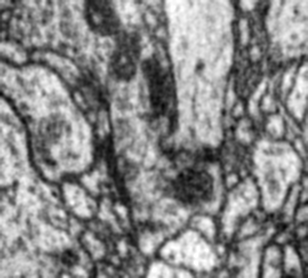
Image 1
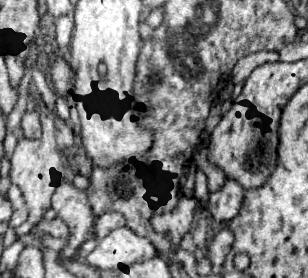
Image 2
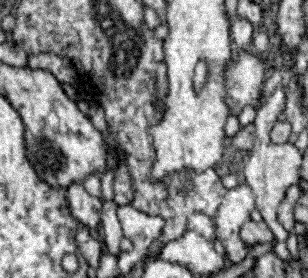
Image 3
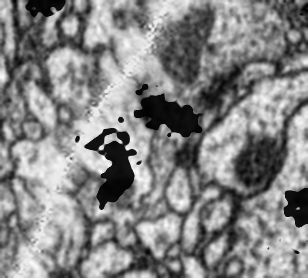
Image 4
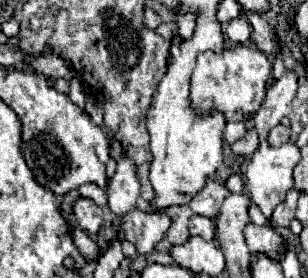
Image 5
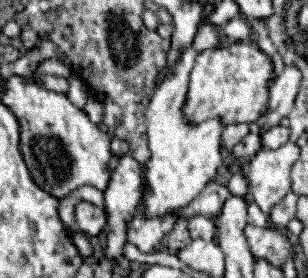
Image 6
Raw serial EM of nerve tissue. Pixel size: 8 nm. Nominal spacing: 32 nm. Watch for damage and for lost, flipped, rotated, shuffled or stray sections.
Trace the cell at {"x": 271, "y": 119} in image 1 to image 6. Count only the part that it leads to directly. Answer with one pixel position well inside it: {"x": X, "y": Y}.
{"x": 278, "y": 136}

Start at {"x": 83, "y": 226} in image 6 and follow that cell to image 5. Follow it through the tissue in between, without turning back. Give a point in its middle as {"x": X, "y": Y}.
{"x": 90, "y": 217}

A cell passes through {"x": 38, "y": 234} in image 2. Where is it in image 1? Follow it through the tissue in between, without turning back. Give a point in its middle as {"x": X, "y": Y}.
{"x": 250, "y": 228}

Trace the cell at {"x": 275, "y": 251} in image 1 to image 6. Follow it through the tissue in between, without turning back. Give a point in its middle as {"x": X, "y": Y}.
{"x": 266, "y": 277}

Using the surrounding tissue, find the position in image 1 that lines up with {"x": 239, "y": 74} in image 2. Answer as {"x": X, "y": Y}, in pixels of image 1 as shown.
{"x": 73, "y": 77}

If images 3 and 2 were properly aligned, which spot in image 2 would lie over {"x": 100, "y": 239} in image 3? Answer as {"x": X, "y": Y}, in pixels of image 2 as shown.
{"x": 212, "y": 238}

